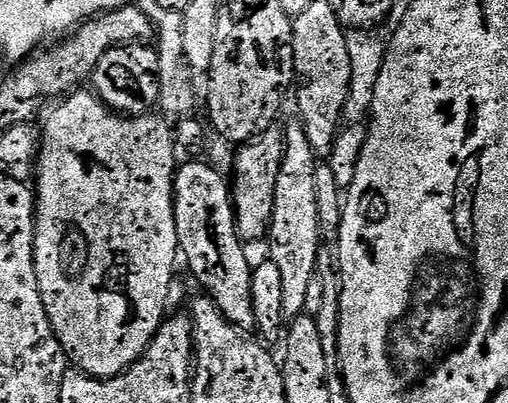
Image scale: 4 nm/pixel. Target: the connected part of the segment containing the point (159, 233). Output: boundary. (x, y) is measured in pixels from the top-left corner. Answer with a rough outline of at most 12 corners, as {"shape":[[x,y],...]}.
{"shape":[[95,90],[47,112],[38,289],[71,366],[113,379],[166,318],[167,118]]}

